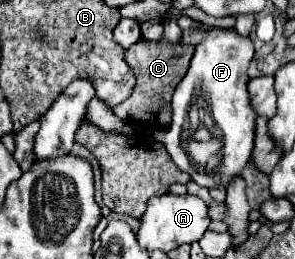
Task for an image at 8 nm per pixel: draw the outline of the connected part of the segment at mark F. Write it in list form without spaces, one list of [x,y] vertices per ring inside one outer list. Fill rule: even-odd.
[[[211,29],[207,33],[207,37],[197,45],[197,51],[191,59],[191,67],[173,93],[171,127],[167,129],[167,133],[157,133],[157,141],[161,141],[167,147],[175,165],[181,171],[189,173],[191,179],[205,189],[215,189],[215,187],[227,189],[231,179],[239,177],[251,161],[253,145],[255,145],[255,119],[257,119],[257,113],[251,105],[251,97],[249,97],[249,89],[247,89],[247,83],[249,83],[247,69],[249,69],[251,59],[253,59],[253,43],[249,37],[237,35],[235,29],[227,29],[227,31]],[[197,101],[205,101],[205,105],[223,137],[223,147],[221,147],[223,161],[213,169],[211,175],[199,173],[197,167],[191,163],[187,151],[183,149],[183,131],[185,131],[183,125],[189,121],[189,109]]]

